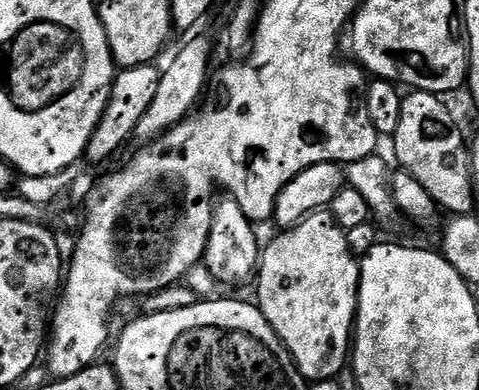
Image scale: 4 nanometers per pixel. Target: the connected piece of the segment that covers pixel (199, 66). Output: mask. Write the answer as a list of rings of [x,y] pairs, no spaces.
[[[193,38],[174,56],[169,66],[164,67],[160,73],[157,95],[153,98],[153,104],[149,106],[149,110],[145,112],[145,117],[141,122],[137,122],[137,130],[134,135],[136,141],[150,142],[154,140],[167,132],[173,125],[186,119],[194,111],[205,82],[207,80],[208,83],[209,80],[211,72],[209,62],[212,50],[213,48],[207,39]]]

